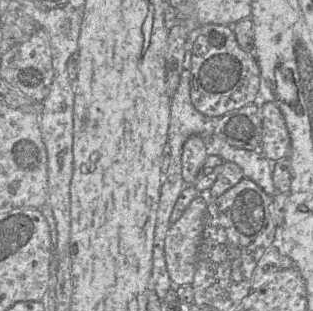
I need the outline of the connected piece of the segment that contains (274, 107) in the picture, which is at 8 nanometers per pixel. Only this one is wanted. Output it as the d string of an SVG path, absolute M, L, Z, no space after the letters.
M274 101L264 103L261 108L263 116L262 154L275 161L288 158L290 136L280 108Z

